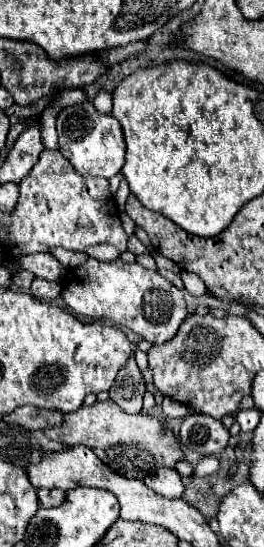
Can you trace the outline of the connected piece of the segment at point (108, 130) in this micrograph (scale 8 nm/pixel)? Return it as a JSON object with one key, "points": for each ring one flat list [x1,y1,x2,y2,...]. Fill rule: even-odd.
{"points":[[89,101,77,103,59,111,57,133,59,133,59,151,65,155,65,159,71,161,77,173,111,179,121,171,125,163,125,141,121,125,113,115,103,115,95,111]]}

